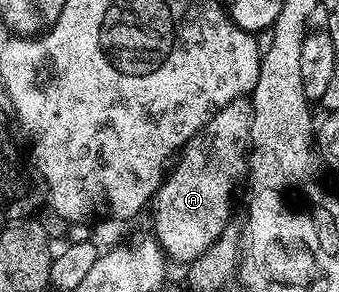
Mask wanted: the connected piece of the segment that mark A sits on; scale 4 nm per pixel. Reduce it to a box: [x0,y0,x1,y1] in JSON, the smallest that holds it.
[150,102,252,266]

